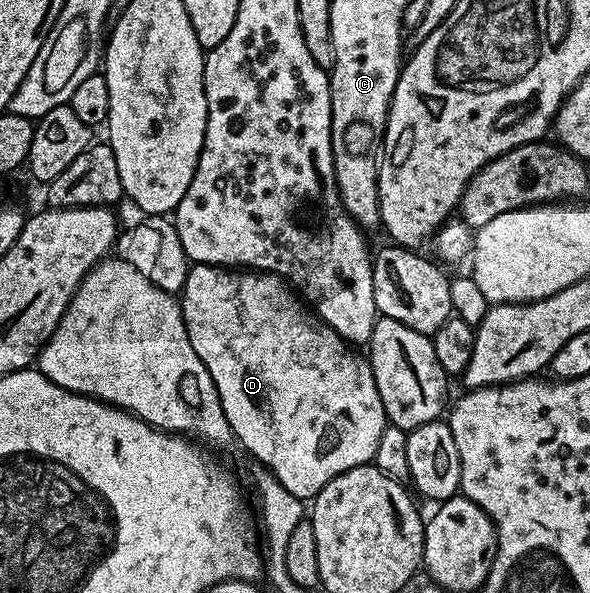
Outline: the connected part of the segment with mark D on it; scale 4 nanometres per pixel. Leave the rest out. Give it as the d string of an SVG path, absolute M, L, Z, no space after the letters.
M194 263L186 270L186 286L181 291L180 304L188 339L192 339L192 347L196 350L196 355L200 355L200 359L212 375L212 383L216 383L216 391L220 395L220 403L224 407L224 415L230 424L233 440L239 441L262 464L259 466L273 473L274 478L287 491L303 499L313 499L329 481L336 479L336 475L352 467L360 467L373 462L376 446L380 444L380 435L384 435L388 422L384 403L380 403L380 391L376 391L376 379L372 375L369 360L363 354L361 357L360 354L353 353L353 351L358 351L351 348L335 329L323 323L321 317L311 312L300 300L299 294L277 273L235 271L230 267Z

